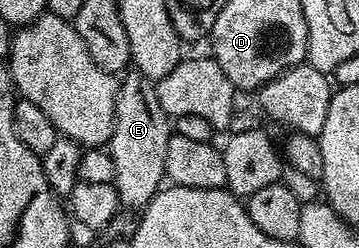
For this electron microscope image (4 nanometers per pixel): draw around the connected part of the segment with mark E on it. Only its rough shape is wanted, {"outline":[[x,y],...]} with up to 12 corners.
{"outline":[[119,81],[108,149],[120,204],[163,189],[172,119],[158,87]]}

